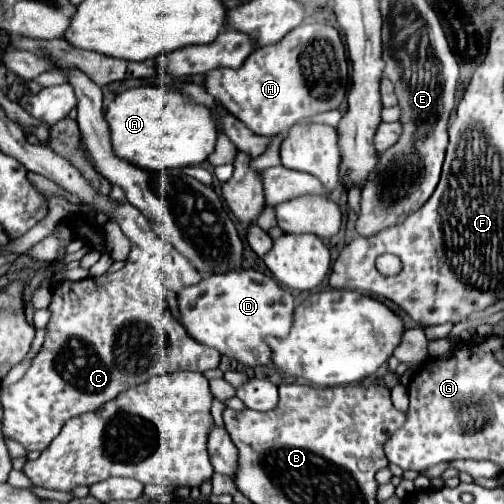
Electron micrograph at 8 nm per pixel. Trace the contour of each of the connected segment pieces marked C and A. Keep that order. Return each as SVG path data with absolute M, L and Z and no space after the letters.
M127 261L127 265L123 269L119 269L117 273L111 273L111 275L101 275L101 277L87 277L83 281L61 281L55 285L53 289L53 301L49 305L51 309L51 321L47 325L47 337L45 337L45 343L43 343L43 349L39 351L39 355L33 359L29 371L23 375L23 379L19 379L17 383L5 387L1 391L1 403L3 403L3 435L7 437L13 437L15 441L19 441L27 451L43 451L61 431L63 423L75 415L81 415L81 413L87 413L87 411L95 411L99 409L101 405L105 405L107 401L115 399L121 391L125 391L127 387L131 385L139 385L139 383L145 383L147 379L155 377L155 375L161 375L161 373L169 373L169 371L207 371L207 369L215 369L219 367L219 359L221 359L221 353L213 347L207 347L207 345L201 345L197 343L195 339L191 339L185 331L185 327L173 317L171 309L169 309L169 303L165 299L165 295L157 295L149 289L149 285L143 281L143 275L141 275L141 269Z
M157 85L127 89L119 93L105 111L113 155L143 171L177 169L203 163L215 149L215 119L207 107L191 103L177 91Z

